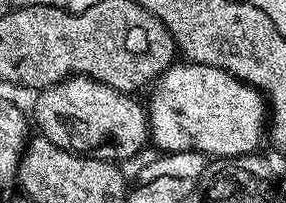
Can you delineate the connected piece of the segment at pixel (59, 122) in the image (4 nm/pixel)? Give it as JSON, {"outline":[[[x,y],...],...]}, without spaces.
{"outline":[[[72,74],[42,90],[36,97],[38,99],[35,103],[35,121],[39,127],[38,132],[40,136],[45,137],[60,149],[82,154],[99,151],[97,149],[109,145],[112,153],[110,156],[122,159],[139,152],[148,142],[146,108],[142,104],[140,106],[134,96],[120,92],[86,74]]]}

